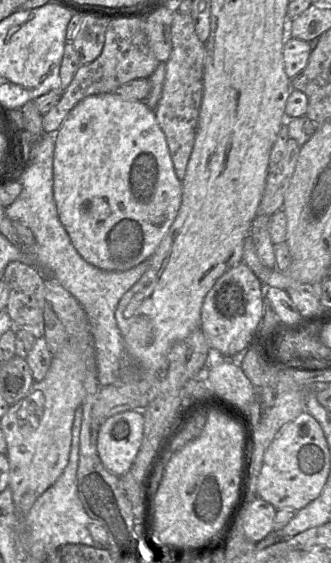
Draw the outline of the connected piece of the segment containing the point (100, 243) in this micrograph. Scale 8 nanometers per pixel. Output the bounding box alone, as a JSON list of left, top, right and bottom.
[53,92,182,272]

